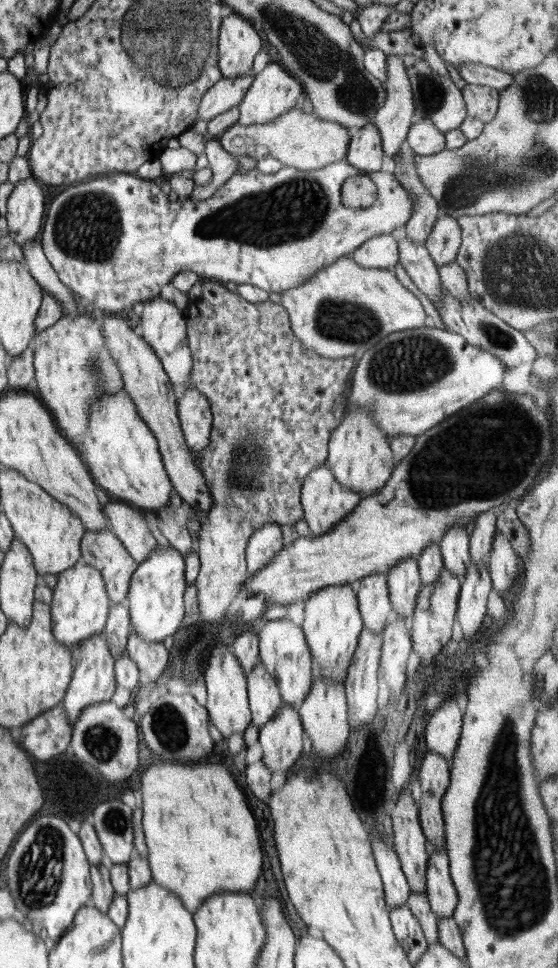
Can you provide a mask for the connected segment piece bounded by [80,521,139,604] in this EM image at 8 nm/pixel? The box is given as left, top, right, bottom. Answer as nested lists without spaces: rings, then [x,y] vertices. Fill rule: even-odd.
[[[110,524],[99,532],[86,531],[81,541],[80,562],[88,564],[102,574],[108,598],[118,604],[126,601],[132,573],[139,563],[124,549],[110,530]]]

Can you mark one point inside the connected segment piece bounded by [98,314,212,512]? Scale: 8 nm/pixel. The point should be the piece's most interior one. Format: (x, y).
(143, 375)

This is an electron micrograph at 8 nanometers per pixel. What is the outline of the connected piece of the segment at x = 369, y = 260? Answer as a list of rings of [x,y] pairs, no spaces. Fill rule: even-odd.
[[[396,234],[374,235],[362,243],[351,255],[364,268],[392,270],[399,261]]]

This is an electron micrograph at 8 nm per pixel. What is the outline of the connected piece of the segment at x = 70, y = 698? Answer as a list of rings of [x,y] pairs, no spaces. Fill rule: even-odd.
[[[103,633],[83,640],[77,647],[72,648],[74,675],[72,675],[72,681],[68,685],[68,690],[62,702],[72,726],[74,726],[76,718],[84,708],[98,702],[110,701],[114,694],[117,686],[114,672],[115,660],[112,659],[109,651],[108,640],[106,640],[106,636]]]

